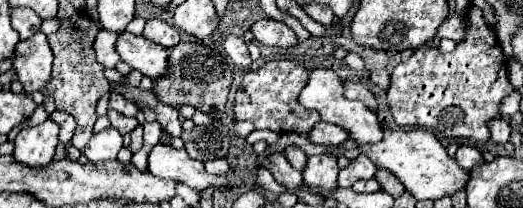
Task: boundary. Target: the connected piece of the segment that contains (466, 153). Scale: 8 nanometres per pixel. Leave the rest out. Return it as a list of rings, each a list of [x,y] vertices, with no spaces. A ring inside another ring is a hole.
[[[460,146],[458,152],[456,152],[456,162],[458,162],[460,168],[472,172],[474,166],[484,164],[484,158],[482,158],[482,154],[476,148],[472,148],[472,146]]]

